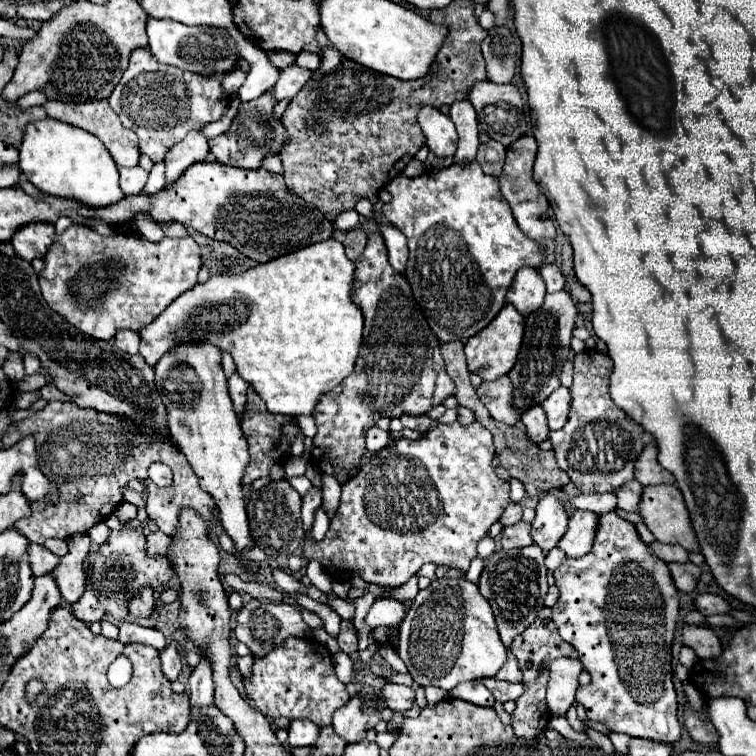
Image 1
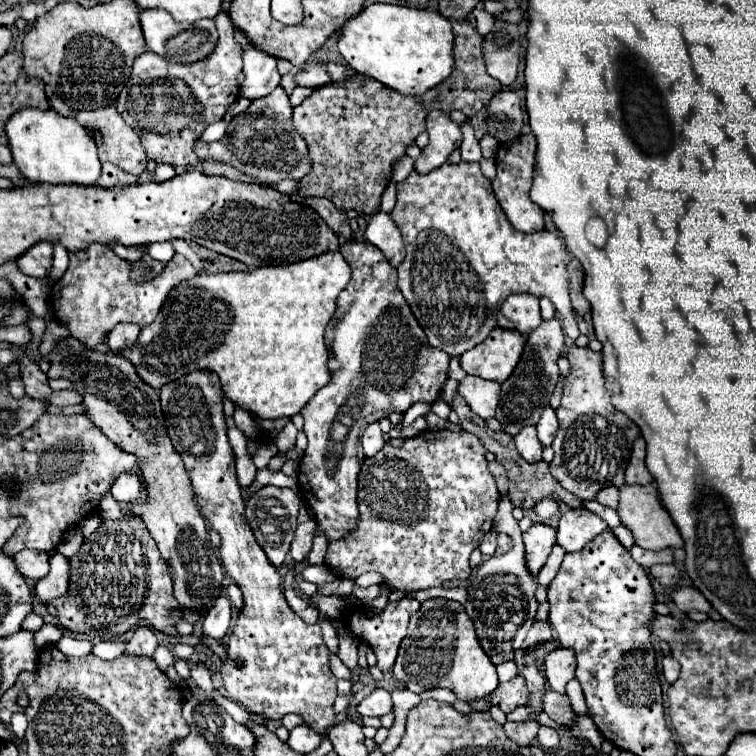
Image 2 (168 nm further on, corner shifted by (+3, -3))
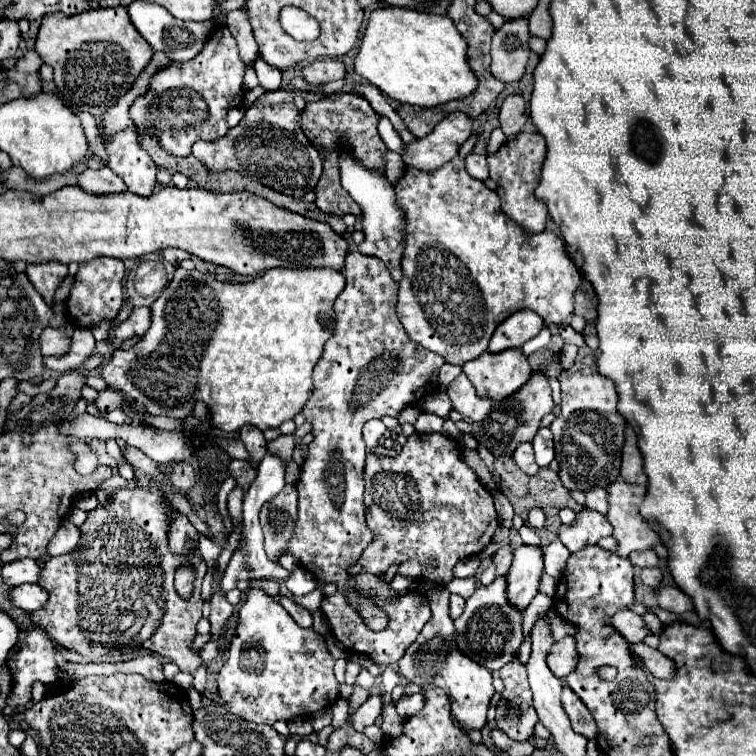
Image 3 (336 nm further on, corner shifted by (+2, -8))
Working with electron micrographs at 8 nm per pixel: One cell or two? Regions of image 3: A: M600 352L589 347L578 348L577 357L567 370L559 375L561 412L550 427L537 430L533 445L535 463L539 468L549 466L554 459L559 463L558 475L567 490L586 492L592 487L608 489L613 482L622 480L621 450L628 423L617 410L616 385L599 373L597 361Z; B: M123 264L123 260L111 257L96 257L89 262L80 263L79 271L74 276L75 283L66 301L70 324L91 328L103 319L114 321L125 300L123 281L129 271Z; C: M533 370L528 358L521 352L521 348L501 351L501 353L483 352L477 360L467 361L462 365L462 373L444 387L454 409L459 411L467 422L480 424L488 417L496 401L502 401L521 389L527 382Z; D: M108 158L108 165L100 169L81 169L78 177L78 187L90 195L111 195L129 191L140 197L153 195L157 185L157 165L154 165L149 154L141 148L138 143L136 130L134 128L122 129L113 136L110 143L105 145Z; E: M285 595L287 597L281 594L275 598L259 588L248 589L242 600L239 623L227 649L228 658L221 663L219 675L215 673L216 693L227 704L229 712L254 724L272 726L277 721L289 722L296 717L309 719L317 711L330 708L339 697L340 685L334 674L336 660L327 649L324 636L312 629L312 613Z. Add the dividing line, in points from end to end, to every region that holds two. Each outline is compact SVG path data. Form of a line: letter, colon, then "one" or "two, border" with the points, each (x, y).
A: two, border (550, 427), (553, 435), (554, 458)
B: one
C: two, border (462, 373), (480, 396), (489, 398), (493, 402)
D: two, border (107, 166), (122, 180), (128, 190)
E: two, border (276, 598), (286, 612), (300, 626), (311, 628)

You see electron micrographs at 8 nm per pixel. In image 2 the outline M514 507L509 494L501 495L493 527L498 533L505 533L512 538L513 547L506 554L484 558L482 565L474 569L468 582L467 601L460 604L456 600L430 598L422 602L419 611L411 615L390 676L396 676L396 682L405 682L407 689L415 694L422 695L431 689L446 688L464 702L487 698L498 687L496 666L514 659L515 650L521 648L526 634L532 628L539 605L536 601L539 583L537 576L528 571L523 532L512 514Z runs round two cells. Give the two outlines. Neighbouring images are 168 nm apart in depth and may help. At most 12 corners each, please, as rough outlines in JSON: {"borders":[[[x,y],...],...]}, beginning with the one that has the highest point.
{"borders":[[[501,495],[493,525],[512,538],[468,582],[464,611],[495,666],[535,622],[539,583]],[[463,604],[411,615],[390,676],[417,695],[480,700],[498,687]]]}

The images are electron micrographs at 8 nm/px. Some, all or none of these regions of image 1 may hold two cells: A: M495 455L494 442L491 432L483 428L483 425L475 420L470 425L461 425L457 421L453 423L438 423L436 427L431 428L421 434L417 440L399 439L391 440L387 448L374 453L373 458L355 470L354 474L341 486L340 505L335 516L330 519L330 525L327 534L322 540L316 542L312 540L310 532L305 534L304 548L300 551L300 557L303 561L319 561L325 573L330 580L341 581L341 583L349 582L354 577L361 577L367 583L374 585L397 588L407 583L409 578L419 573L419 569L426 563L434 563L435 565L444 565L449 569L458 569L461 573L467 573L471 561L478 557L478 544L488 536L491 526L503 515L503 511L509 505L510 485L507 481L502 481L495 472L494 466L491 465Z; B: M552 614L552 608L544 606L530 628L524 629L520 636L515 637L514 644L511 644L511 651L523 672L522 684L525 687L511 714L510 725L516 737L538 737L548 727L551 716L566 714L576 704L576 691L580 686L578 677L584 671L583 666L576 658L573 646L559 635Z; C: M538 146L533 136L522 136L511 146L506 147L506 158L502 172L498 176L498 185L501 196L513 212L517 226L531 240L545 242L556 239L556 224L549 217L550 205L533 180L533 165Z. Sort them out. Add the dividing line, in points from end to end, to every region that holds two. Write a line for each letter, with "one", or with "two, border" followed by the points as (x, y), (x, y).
A: one
B: two, border (574, 655), (556, 657), (549, 664), (545, 701), (550, 716)
C: one

